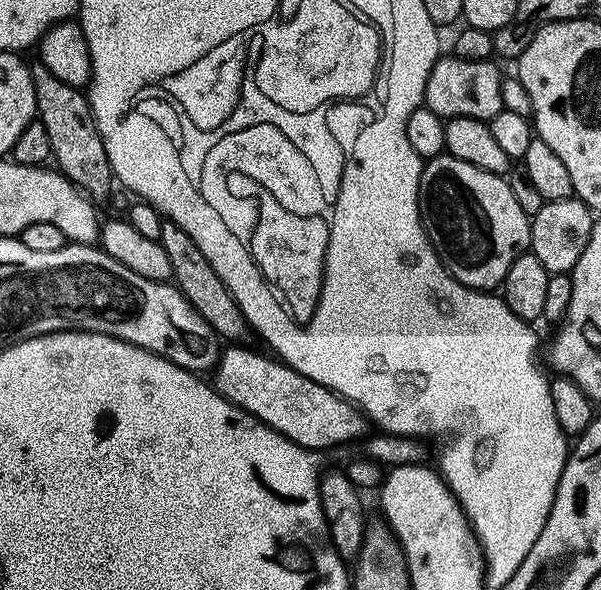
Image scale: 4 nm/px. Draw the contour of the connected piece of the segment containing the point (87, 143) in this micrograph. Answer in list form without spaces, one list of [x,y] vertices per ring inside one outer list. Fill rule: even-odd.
[[[35,61],[30,66],[30,75],[34,81],[34,95],[38,105],[36,118],[48,131],[50,153],[53,161],[58,161],[57,169],[91,199],[108,197],[112,183],[110,161],[104,152],[89,97],[79,87],[64,84],[64,80],[52,76],[52,72],[48,72],[42,62]]]

